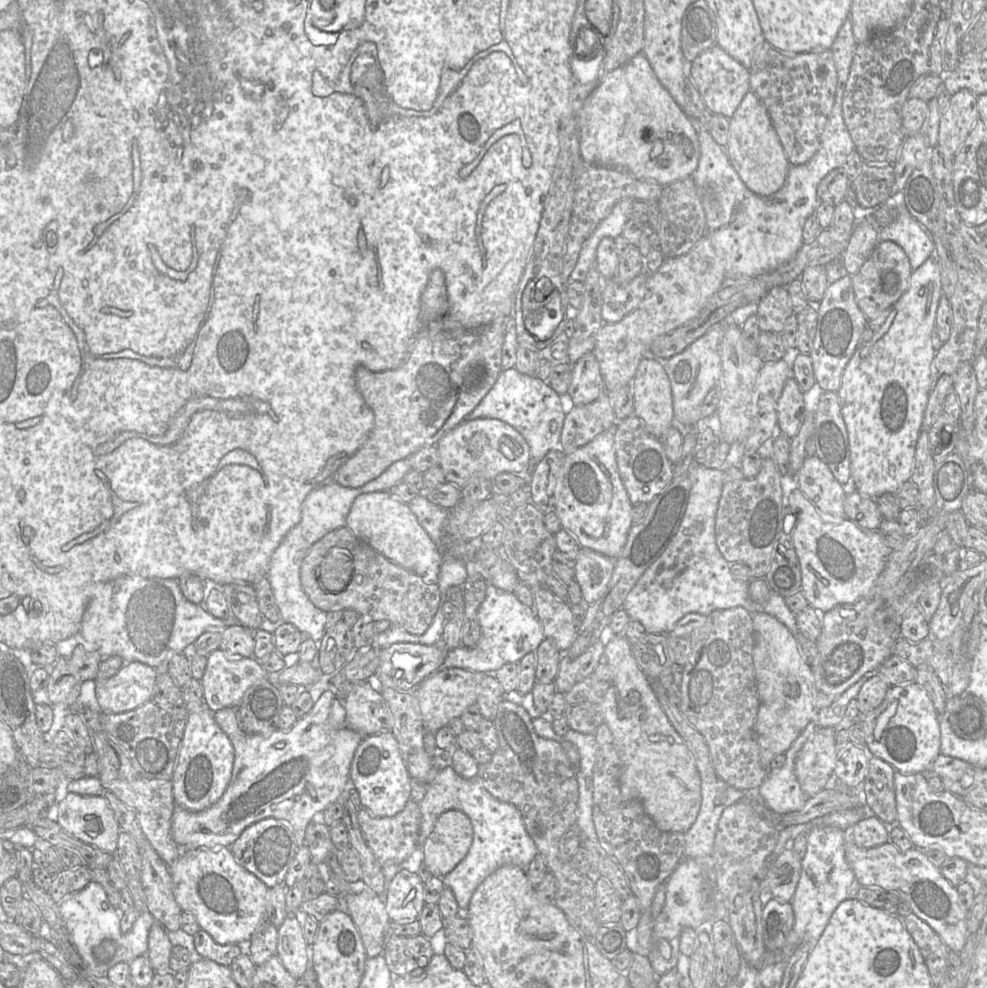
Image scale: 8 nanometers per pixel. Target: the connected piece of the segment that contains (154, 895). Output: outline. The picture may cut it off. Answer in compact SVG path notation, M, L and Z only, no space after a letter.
M146 839L139 848L142 859L141 884L148 911L167 932L181 929L182 909L175 900L172 876L167 864Z

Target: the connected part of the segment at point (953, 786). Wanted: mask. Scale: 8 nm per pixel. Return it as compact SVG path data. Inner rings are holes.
M940 753L934 760L931 771L941 778L946 791L963 798L965 794L961 778L968 773L969 767L971 764L966 761Z

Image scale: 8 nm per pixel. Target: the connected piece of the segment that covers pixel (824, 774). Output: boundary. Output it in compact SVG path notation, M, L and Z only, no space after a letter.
M845 718L835 727L817 728L798 752L795 775L802 791L810 797L825 789L834 775L837 759L836 734L859 719Z

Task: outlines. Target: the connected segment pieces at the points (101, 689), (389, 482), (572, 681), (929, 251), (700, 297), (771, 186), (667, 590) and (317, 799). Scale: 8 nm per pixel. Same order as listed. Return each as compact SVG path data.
M138 661L124 662L119 671L105 681L96 682L96 697L102 713L123 713L134 710L152 699L156 685L155 668Z
M404 458L394 462L380 476L362 487L348 488L341 486L336 481L330 481L310 492L303 503L300 522L286 534L273 552L267 570L267 578L283 622L293 624L305 637L309 637L317 643L320 642L326 632L327 613L313 605L301 586L302 561L313 544L329 532L346 526L351 506L359 495L389 491L390 488L401 482L411 469L409 459Z
M598 641L575 659L562 655L554 680L556 692L566 694L575 684L589 678L598 664L604 663L604 649L605 644Z
M903 190L897 194L897 199L889 199L884 204L892 204L897 217L879 229L878 242L890 240L898 244L909 258L911 268L916 270L934 254L935 244L924 227L909 213L903 200Z
M705 234L686 254L673 259L664 259L658 271L649 274L646 294L639 306L622 321L603 325L597 334L593 354L599 363L606 393L631 385L641 360L655 357L650 352L651 343L657 337L668 334L696 318L708 299L721 289L724 280L724 259L718 257L711 240Z
M750 90L729 120L728 142L724 149L739 178L754 194L767 197L783 187L790 164L765 106Z
M691 462L688 476L691 480L688 504L676 535L624 601L623 609L630 620L640 622L648 634L666 634L688 613L708 616L716 610L743 607L752 614L764 612L774 616L795 636L798 633L797 618L785 598L770 591L765 603L754 602L749 596L749 582L740 581L732 575L730 563L717 547L716 512L723 485L730 481L725 471Z
M329 690L325 691L320 696L320 698L314 703L312 709L303 717L298 718L294 726L287 732L275 730L268 735L250 735L245 733L240 728L237 721L237 709L235 707L228 707L215 712L214 719L216 723L229 737L234 748L234 766L232 771L232 777L222 797L209 808L199 812L192 812L180 806L175 806L172 816L172 835L176 844L182 850L197 848L217 849L223 847L231 847L247 827L262 819L272 817L281 821L285 821L290 826L290 830L292 831L295 837L297 847L305 845L305 833L308 824L314 819L320 819L320 814L323 812L323 810L325 810L329 805L336 802L340 798L342 792L345 790L345 786L349 779L350 766L354 753L363 738L365 738L346 726L345 717L345 708L341 705L339 699L334 695L334 693Z

